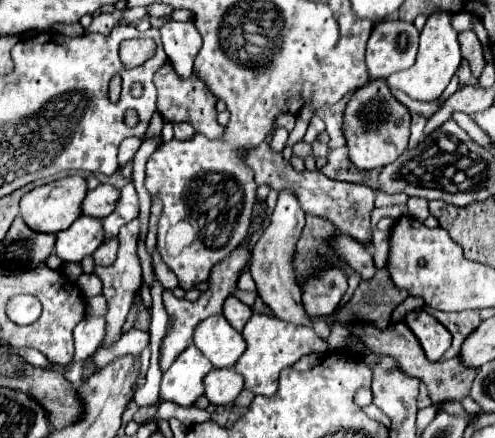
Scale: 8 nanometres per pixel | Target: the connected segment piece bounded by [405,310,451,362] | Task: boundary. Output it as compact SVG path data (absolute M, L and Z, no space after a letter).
M425 310L409 312L405 316L405 324L413 330L413 334L421 342L421 346L423 346L423 350L431 362L437 362L447 352L447 348L451 346L449 330Z

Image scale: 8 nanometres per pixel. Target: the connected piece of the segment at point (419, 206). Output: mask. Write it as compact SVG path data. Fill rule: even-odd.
M411 198L409 202L407 202L407 208L409 208L409 214L411 216L415 216L415 218L419 218L421 222L429 216L429 206L427 206L429 202L427 200L419 200L419 198Z

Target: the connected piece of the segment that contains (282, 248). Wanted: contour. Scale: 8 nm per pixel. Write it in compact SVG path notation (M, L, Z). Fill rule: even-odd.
M279 192L279 200L277 200L277 206L273 210L271 222L253 246L249 272L251 272L251 276L257 284L257 294L273 310L273 314L279 320L311 326L311 328L315 328L317 336L327 338L331 328L323 320L313 322L305 314L303 304L301 304L301 288L295 280L295 268L291 268L291 260L293 260L293 254L295 254L295 240L299 240L299 232L303 230L303 224L305 224L305 212L299 204L299 198L293 192Z

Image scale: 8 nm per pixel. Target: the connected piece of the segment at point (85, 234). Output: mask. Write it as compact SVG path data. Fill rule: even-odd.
M79 216L67 230L55 234L55 254L63 262L81 262L101 246L103 234L99 218Z

